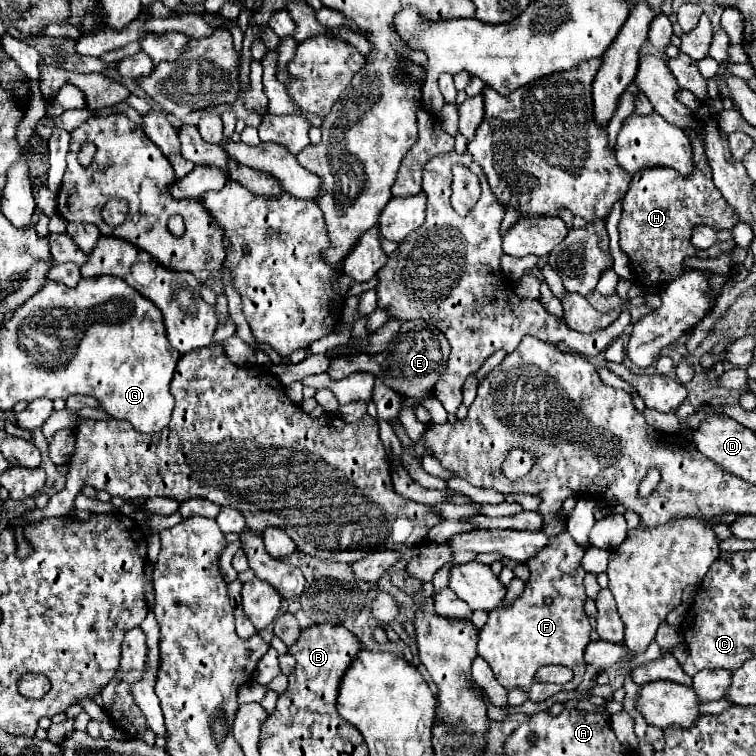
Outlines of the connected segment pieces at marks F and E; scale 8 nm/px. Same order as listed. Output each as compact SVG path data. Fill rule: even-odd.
M568 531L552 537L552 543L548 547L544 547L542 551L538 551L526 565L530 569L530 579L526 581L524 593L510 605L500 603L498 607L494 607L488 613L488 621L486 625L480 629L478 635L478 655L482 659L486 659L486 663L492 667L492 671L496 673L496 679L500 681L500 685L508 687L522 687L528 691L528 697L536 703L556 695L558 691L572 691L578 687L578 683L584 677L586 671L586 661L584 661L584 651L586 645L590 643L590 621L588 615L584 611L584 601L586 601L586 593L584 593L584 585L582 579L586 575L586 571L582 569L582 557L584 557L584 549L580 545L576 545L576 541L572 539L572 535ZM552 597L554 603L548 607L544 605L544 599ZM542 665L562 665L572 669L574 679L566 685L550 685L550 683L536 683L532 681L536 671Z
M416 319L416 321L404 321L398 335L388 343L388 347L382 353L335 357L331 359L327 373L334 381L338 381L354 371L370 371L386 387L414 399L424 399L432 395L434 383L442 377L442 371L446 369L448 359L450 359L450 343L444 337L444 333L432 321Z

